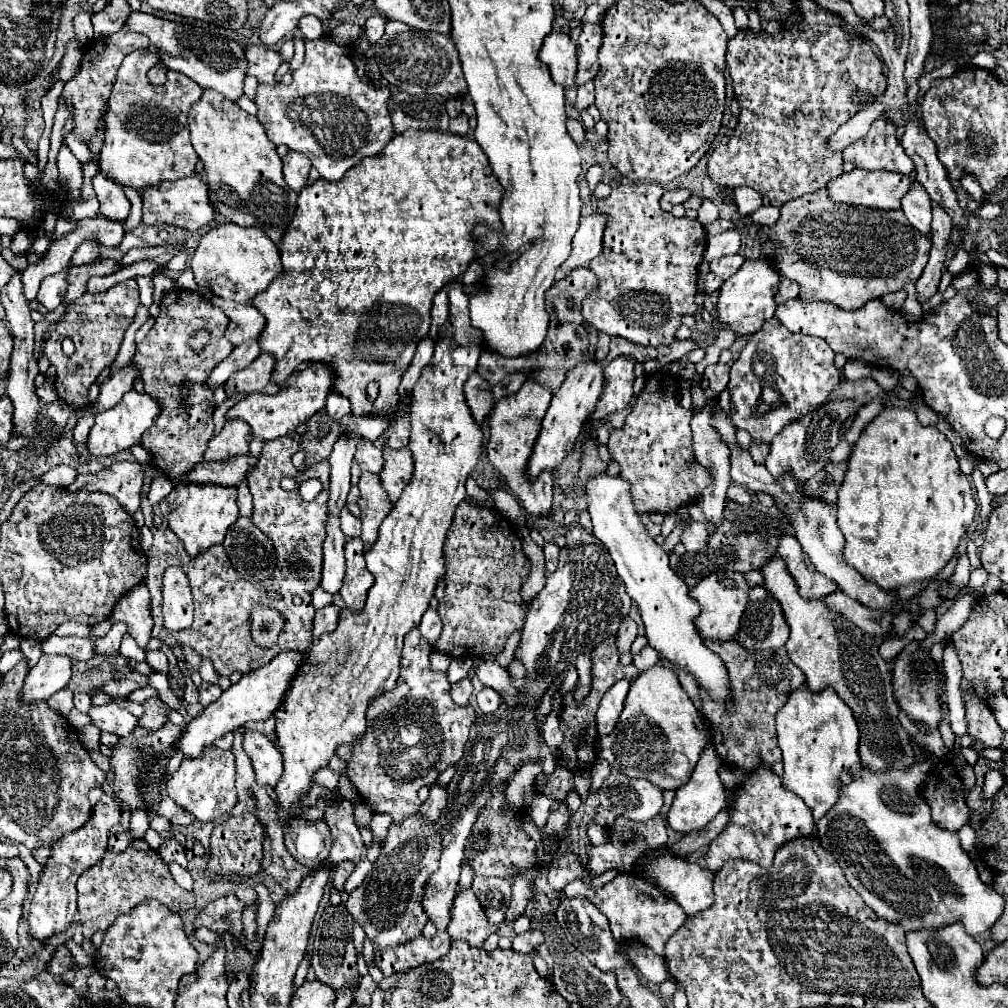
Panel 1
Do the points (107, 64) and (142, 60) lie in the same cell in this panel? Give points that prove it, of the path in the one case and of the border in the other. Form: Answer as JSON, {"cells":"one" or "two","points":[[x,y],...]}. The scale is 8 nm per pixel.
{"cells":"two","points":[[103,130],[105,128],[105,118],[109,111],[108,99],[110,98],[118,69],[122,66],[124,57],[132,53],[132,51],[147,49]]}

